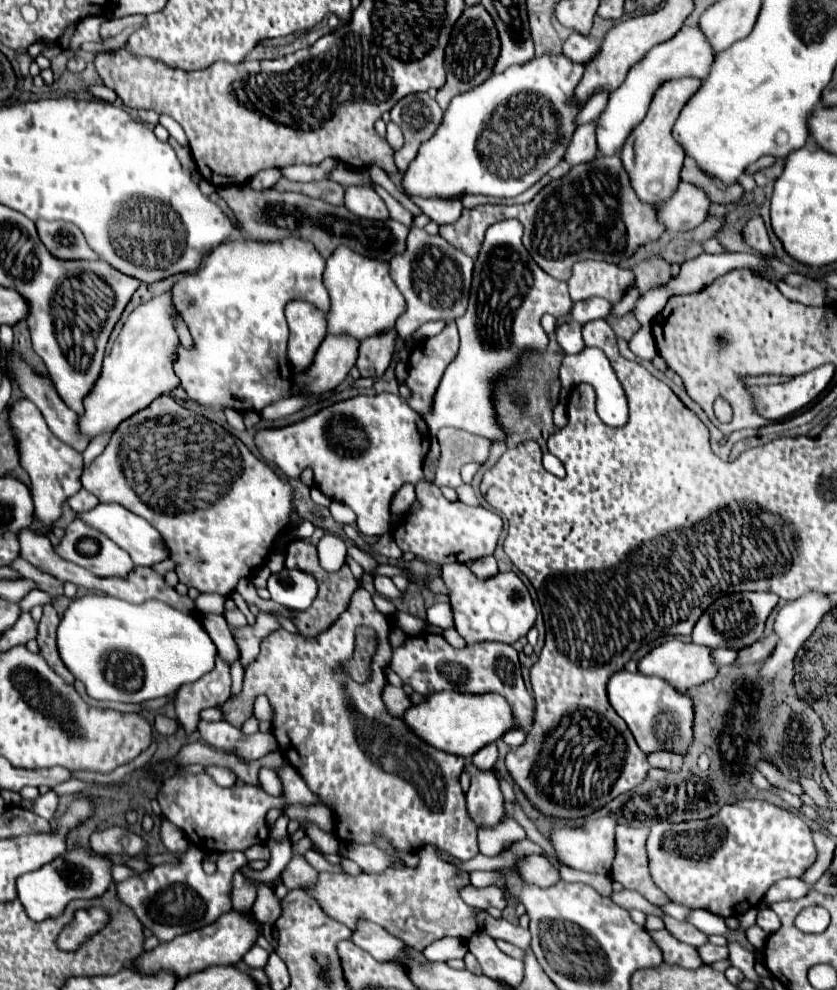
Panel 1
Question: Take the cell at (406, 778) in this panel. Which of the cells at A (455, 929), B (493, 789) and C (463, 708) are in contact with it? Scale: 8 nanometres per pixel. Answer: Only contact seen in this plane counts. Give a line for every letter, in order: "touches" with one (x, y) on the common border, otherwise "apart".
A: touches (429, 844)
B: touches (469, 814)
C: touches (431, 744)

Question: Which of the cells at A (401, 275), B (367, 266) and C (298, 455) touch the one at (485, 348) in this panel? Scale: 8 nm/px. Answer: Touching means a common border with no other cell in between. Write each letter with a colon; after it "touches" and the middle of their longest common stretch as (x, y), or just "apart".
A: touches (471, 280)
B: apart
C: touches (425, 423)

